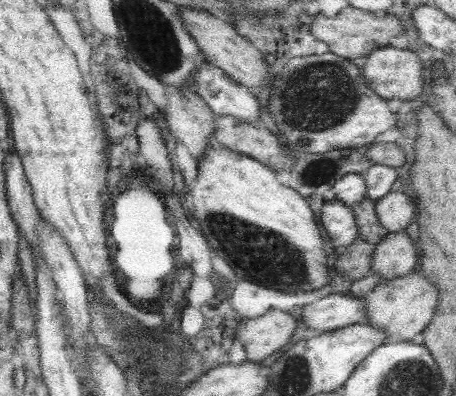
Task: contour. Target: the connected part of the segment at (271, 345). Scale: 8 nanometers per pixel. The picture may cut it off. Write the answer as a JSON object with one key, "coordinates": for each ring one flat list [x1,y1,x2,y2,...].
{"coordinates":[[269,310,236,325,234,347,244,352,244,361,262,361,267,355,286,346,296,320,287,312]]}

